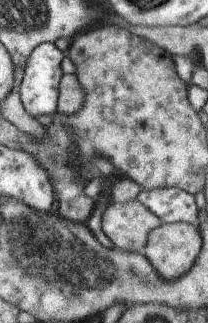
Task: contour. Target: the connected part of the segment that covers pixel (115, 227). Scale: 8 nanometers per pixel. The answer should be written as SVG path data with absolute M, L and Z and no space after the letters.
M139 200L113 204L105 210L102 228L115 247L145 254L149 236L162 219Z

